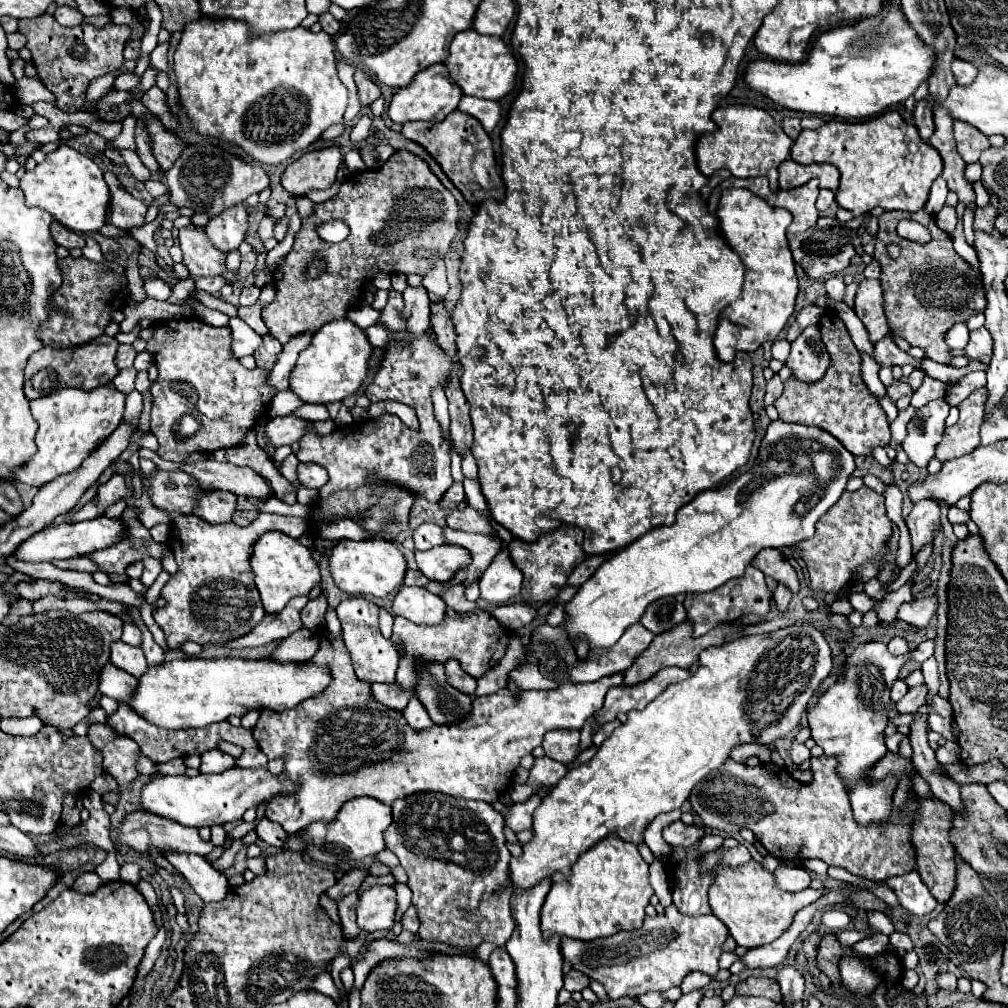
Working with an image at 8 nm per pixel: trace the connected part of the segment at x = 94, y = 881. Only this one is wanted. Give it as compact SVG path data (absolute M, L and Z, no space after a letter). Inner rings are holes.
M95 872L81 874L73 884L73 889L80 893L93 893L102 885L101 879Z

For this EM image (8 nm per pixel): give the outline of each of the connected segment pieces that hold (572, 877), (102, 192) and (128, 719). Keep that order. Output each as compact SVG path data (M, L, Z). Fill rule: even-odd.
M612 833L584 851L564 881L560 873L552 875L552 889L542 907L542 935L544 939L560 935L592 941L638 929L642 927L646 917L644 907L650 903L652 895L654 889L648 883L648 863L640 857L638 847Z
M60 145L32 171L26 171L20 179L20 189L24 191L28 207L34 205L48 211L56 221L72 231L96 233L106 223L110 189L104 183L104 173L94 159L78 153L70 145Z
M120 703L118 711L108 717L108 725L114 727L118 733L134 739L140 747L140 751L144 751L144 755L148 755L154 763L166 763L174 757L186 757L186 755L202 755L210 749L214 749L218 745L220 739L224 741L230 741L242 749L250 749L250 747L256 747L256 741L252 737L252 731L250 729L244 729L244 727L234 727L230 725L228 721L220 721L220 723L212 723L208 727L200 727L200 729L180 729L180 731L168 731L168 729L160 729L152 723L148 723L146 719L142 719L138 713L134 713L130 709L128 703Z

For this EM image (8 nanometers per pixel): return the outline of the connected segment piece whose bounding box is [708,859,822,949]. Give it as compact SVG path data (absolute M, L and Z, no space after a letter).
M754 859L742 867L730 871L718 871L714 887L710 887L712 913L722 919L734 937L734 941L746 949L762 947L778 939L794 921L794 915L822 897L821 889L804 889L796 893L782 893L774 887L774 877L766 873Z

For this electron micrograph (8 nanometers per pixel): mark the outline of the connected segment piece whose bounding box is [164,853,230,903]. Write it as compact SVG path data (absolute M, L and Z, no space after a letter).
M164 853L164 857L186 877L186 881L202 897L202 901L216 903L226 899L230 891L228 879L222 873L218 873L206 859L188 853L186 855Z

